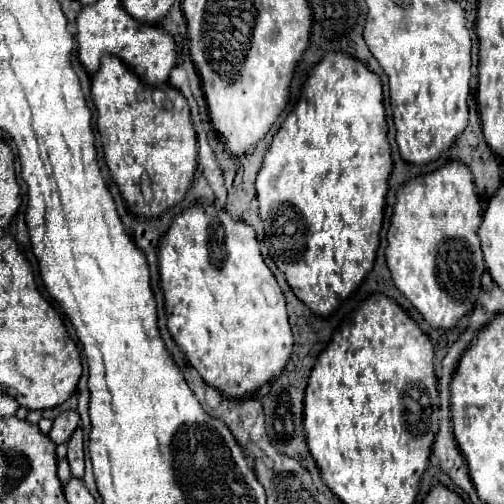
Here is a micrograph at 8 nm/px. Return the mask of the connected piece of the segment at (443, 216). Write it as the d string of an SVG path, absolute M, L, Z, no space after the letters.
M449 162L443 168L409 180L397 194L387 232L387 266L399 292L433 326L451 330L473 310L485 272L477 230L481 204L469 168Z

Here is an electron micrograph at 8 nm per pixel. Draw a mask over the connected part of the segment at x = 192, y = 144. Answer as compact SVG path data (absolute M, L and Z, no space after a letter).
M105 56L99 72L93 74L91 80L91 96L99 114L97 130L101 134L103 154L109 172L135 216L157 218L167 208L179 204L185 198L197 170L197 134L189 116L189 104L179 90L167 84L163 84L163 104L155 104L153 96L157 88L143 86L143 82L117 56Z

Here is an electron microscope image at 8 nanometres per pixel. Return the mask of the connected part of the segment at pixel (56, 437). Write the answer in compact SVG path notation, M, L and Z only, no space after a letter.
M61 412L55 420L53 420L53 428L49 432L49 438L55 444L65 444L69 442L69 438L73 436L75 428L79 428L79 414L77 412Z

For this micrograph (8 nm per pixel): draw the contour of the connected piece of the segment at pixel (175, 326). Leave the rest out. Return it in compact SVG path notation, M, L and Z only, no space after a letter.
M195 204L181 212L159 246L161 288L165 294L167 330L187 362L201 378L225 398L253 396L261 386L283 374L293 350L293 332L287 322L285 296L263 262L255 230L243 220L233 220L223 210Z

